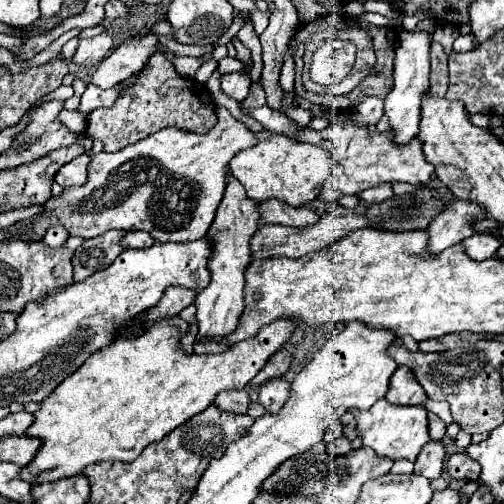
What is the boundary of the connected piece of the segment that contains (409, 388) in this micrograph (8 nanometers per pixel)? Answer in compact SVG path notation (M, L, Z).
M398 367L392 375L386 399L396 405L424 405L428 397L416 381L416 377L412 375L412 371L408 371L408 367Z

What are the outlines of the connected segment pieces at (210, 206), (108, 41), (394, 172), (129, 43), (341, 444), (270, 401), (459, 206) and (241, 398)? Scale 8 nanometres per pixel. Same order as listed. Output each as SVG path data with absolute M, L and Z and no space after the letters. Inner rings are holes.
M216 107L216 115L216 127L204 135L184 133L176 127L166 127L116 153L104 151L100 155L92 155L92 161L88 165L88 181L78 187L66 187L60 195L52 195L44 203L42 213L34 217L32 225L22 229L22 235L30 241L42 241L52 225L62 225L70 235L80 235L84 239L98 237L110 229L142 229L148 231L156 241L194 241L204 237L222 201L230 159L238 151L256 145L254 133L242 121L234 119L226 107Z
M104 31L92 39L80 39L80 45L72 57L72 65L76 67L96 67L112 49L114 49L116 41L114 35Z
M268 105L260 107L260 111L252 111L252 117L262 123L264 129L270 129L274 133L286 134L299 142L307 142L330 153L330 175L324 181L324 187L318 195L318 199L326 203L338 203L340 197L344 195L358 195L366 191L368 187L376 187L382 183L412 183L412 185L424 185L428 177L432 175L432 165L426 163L422 155L422 143L414 137L410 143L406 143L402 149L398 149L392 143L392 133L378 133L372 129L360 129L354 127L352 123L342 123L342 125L328 125L322 131L310 131L310 129L300 129L290 117L282 115L280 111L270 109Z
M156 33L136 35L136 37L126 39L96 67L96 71L92 75L92 83L102 89L122 83L124 79L132 77L148 63L148 59L156 51L156 47L158 47Z
M340 435L338 439L334 439L330 445L328 445L328 453L330 455L344 455L344 453L348 453L352 447L350 447L350 441L344 437L344 435Z
M272 379L260 387L258 401L266 407L268 413L278 413L288 401L288 397L290 397L290 385L284 379Z
M452 201L432 223L424 229L428 233L428 251L440 253L446 247L460 243L474 233L472 221L484 219L486 211L480 205L468 201Z
M244 389L242 391L222 391L214 401L214 405L220 411L228 411L228 413L246 413L248 403L250 403L250 397Z

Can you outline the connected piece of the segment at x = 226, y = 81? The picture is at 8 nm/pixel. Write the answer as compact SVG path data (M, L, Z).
M244 71L224 73L224 75L220 77L220 83L222 83L222 91L224 91L228 97L236 99L238 103L248 97L248 91L250 91L250 85L252 85L248 73L244 73Z

